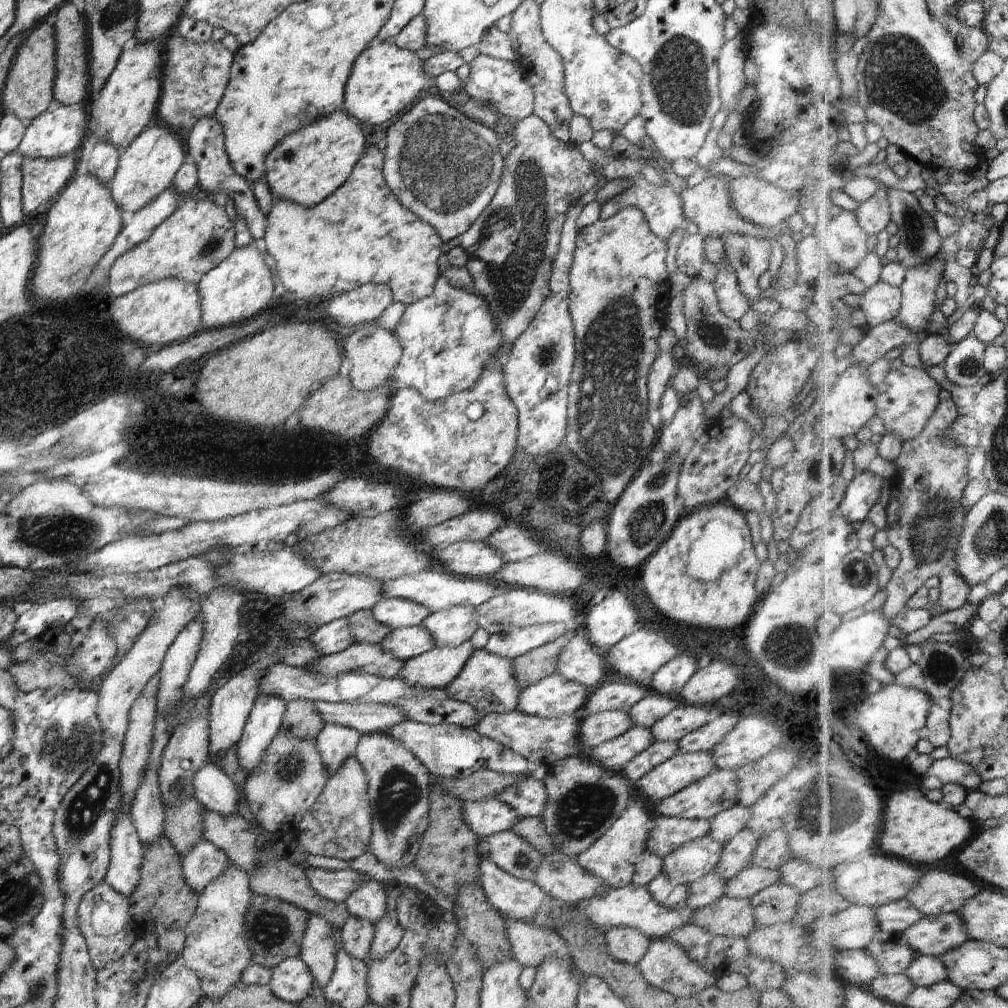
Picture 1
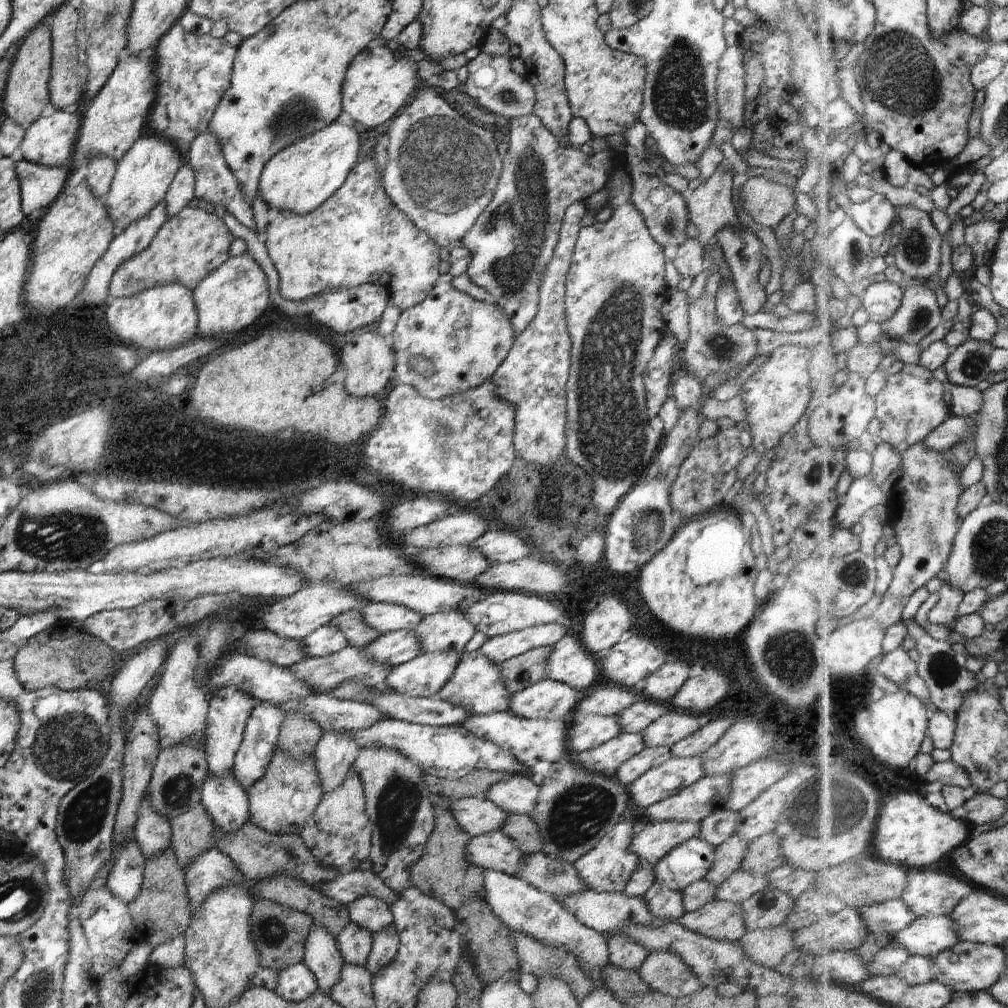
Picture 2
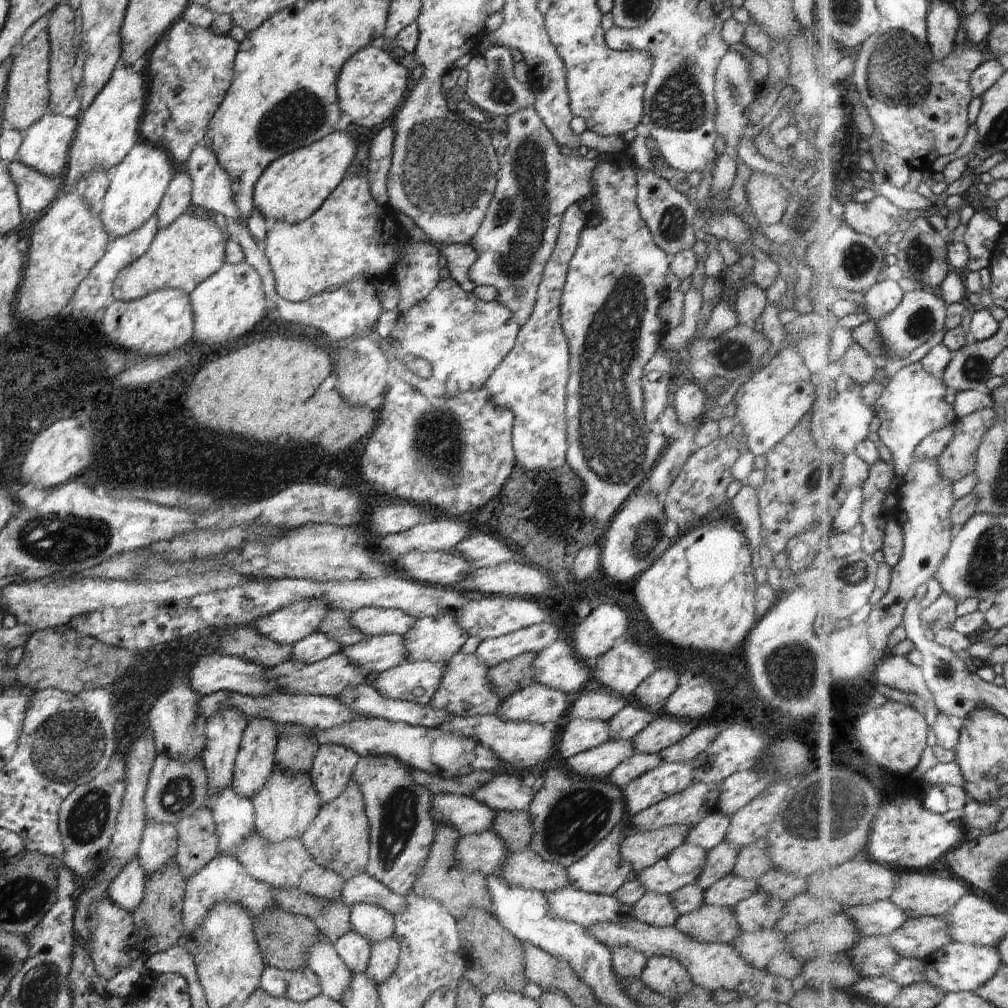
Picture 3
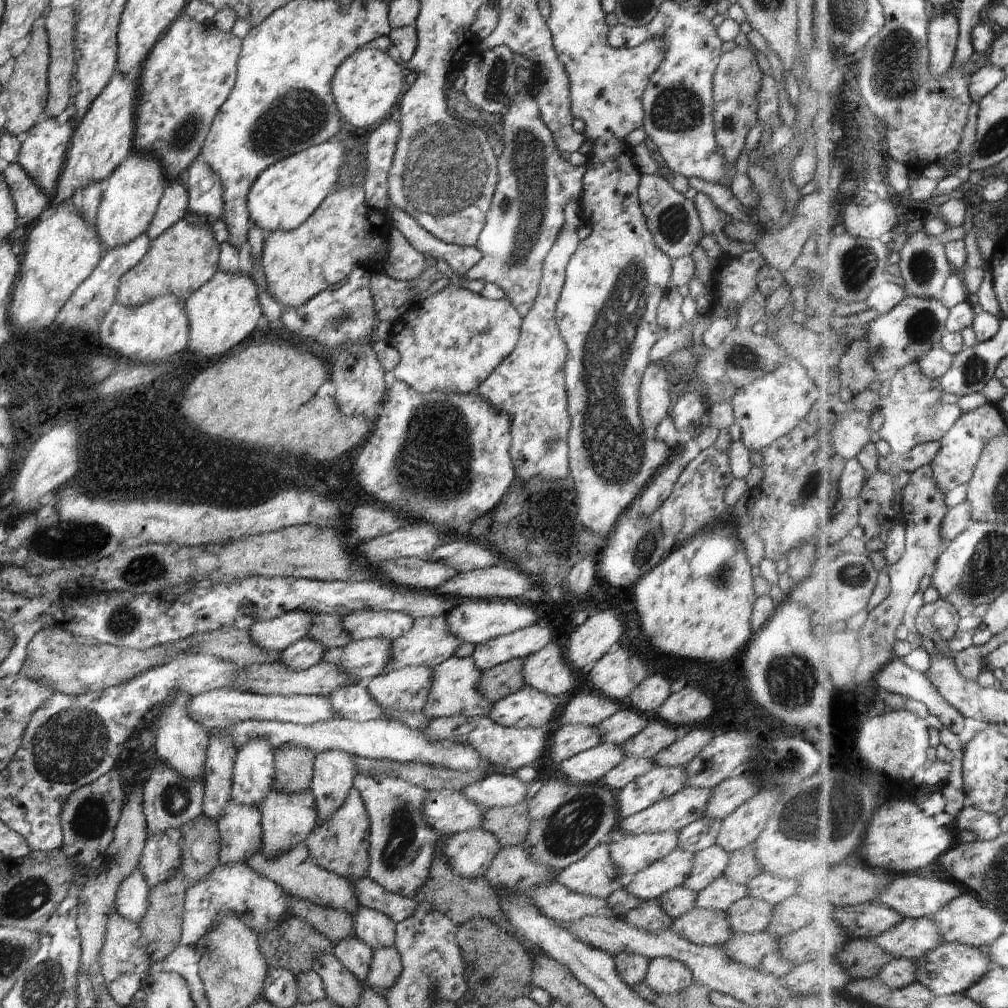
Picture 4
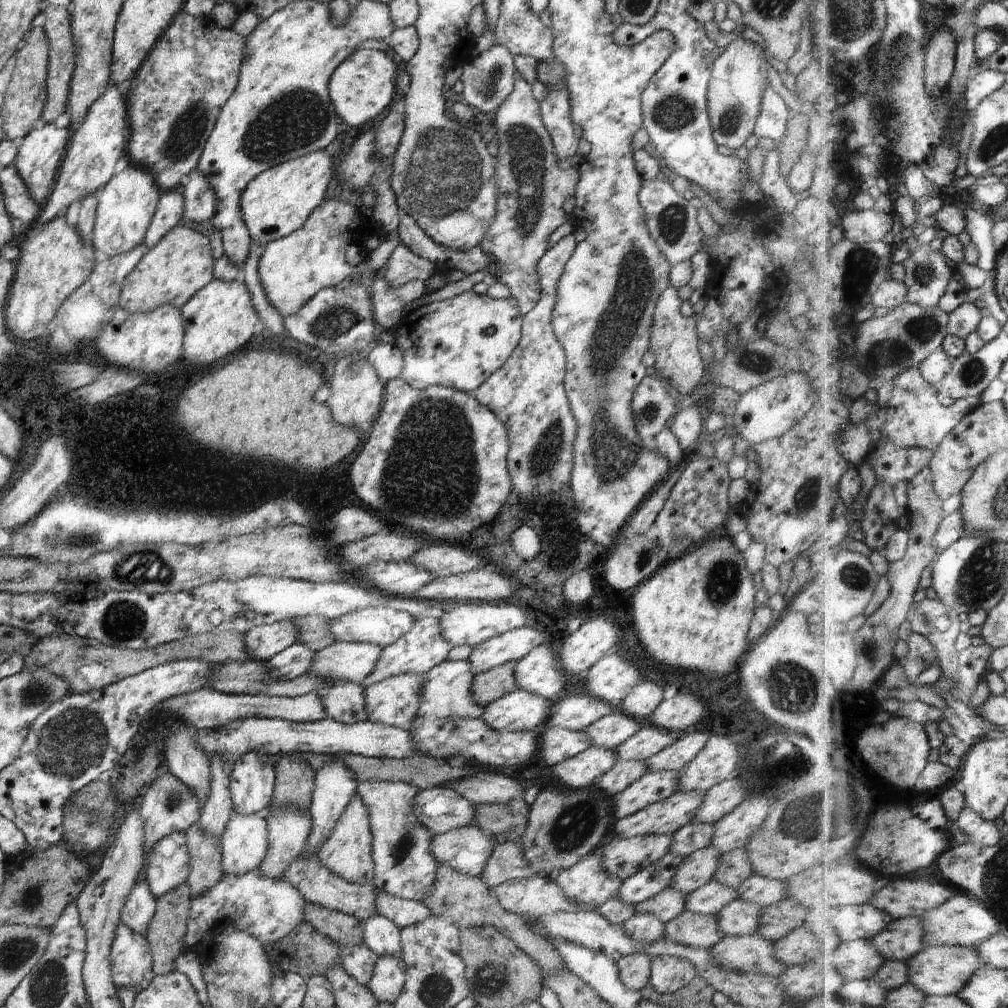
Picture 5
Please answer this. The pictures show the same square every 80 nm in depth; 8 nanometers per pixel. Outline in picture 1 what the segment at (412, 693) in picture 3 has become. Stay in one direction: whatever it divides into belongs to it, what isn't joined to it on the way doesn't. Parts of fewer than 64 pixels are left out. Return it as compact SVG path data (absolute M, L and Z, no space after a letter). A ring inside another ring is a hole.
M470 641L460 646L436 647L406 661L396 678L424 689L444 689L462 670L475 650Z

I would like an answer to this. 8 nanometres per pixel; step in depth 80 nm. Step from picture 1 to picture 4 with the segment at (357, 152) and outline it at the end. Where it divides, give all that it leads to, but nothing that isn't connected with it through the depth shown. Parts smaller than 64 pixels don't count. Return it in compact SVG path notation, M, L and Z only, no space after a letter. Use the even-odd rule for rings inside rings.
M332 137L325 143L307 148L298 154L279 160L270 165L252 183L247 194L247 209L252 225L262 229L265 234L276 231L291 231L298 228L322 204L322 201L334 191L334 184L338 180L340 166L345 163L346 150L342 142Z

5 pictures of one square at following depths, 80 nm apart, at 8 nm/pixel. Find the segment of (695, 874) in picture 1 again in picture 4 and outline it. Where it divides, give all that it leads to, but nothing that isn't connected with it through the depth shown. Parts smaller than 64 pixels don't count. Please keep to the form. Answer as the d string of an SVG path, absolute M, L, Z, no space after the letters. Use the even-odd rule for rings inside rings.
M676 847L635 875L626 879L624 890L643 901L651 901L673 888L680 887L693 870L695 853Z

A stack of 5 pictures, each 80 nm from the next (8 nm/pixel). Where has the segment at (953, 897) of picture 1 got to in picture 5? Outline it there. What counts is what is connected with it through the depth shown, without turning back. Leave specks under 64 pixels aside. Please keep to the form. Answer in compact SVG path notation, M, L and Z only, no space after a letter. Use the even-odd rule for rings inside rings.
M896 880L874 895L872 904L896 919L925 916L934 908L949 901L954 894L948 886L932 884L926 880Z

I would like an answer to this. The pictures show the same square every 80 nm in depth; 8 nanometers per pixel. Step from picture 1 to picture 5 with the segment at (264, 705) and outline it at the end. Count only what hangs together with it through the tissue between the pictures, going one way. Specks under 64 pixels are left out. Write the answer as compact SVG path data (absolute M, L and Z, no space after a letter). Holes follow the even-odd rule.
M252 751L233 766L229 789L234 812L241 815L264 813L271 804L275 769L267 762L268 757Z

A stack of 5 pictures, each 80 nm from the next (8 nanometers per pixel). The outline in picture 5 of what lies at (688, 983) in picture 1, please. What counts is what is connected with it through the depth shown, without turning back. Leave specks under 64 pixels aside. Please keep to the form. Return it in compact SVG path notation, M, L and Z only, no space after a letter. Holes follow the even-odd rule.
M660 955L651 959L650 986L659 993L675 993L698 975L696 967L686 959Z

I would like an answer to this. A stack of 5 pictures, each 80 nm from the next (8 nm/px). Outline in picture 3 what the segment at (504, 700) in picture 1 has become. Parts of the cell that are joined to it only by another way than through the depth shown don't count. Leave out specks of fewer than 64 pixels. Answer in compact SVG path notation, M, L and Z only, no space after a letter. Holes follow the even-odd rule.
M458 652L445 663L445 673L442 675L442 680L438 685L437 691L430 699L430 706L440 711L446 711L450 715L462 715L463 717L473 717L476 715L494 715L499 704L502 702L491 689L489 683L488 671L486 665L480 662L478 655L471 654L465 655L462 652Z

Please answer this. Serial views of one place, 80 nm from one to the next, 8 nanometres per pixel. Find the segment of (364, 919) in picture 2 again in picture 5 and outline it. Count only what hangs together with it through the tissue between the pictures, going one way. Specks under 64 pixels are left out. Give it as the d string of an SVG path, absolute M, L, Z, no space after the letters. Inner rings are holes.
M382 915L371 916L361 921L364 944L378 957L402 954L401 930L391 920Z

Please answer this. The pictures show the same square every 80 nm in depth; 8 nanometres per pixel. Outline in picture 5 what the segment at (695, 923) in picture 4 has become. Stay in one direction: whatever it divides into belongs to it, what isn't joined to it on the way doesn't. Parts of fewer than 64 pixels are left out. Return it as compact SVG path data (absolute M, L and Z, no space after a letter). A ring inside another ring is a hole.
M686 910L664 925L663 936L695 949L712 948L724 938L719 932L717 915L695 915Z

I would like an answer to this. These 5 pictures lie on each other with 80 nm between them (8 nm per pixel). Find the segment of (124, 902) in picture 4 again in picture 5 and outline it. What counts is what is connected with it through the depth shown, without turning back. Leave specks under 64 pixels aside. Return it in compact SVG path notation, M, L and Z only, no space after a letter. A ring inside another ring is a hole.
M145 880L136 882L122 909L121 922L132 932L146 936L157 909L155 899Z

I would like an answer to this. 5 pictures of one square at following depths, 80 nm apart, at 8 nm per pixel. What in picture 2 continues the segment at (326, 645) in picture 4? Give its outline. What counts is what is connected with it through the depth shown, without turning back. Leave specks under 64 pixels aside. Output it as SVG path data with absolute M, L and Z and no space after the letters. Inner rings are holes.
M358 608L350 609L334 617L328 626L334 626L342 631L348 641L348 647L361 649L363 646L373 643L380 636L377 630L366 626Z

